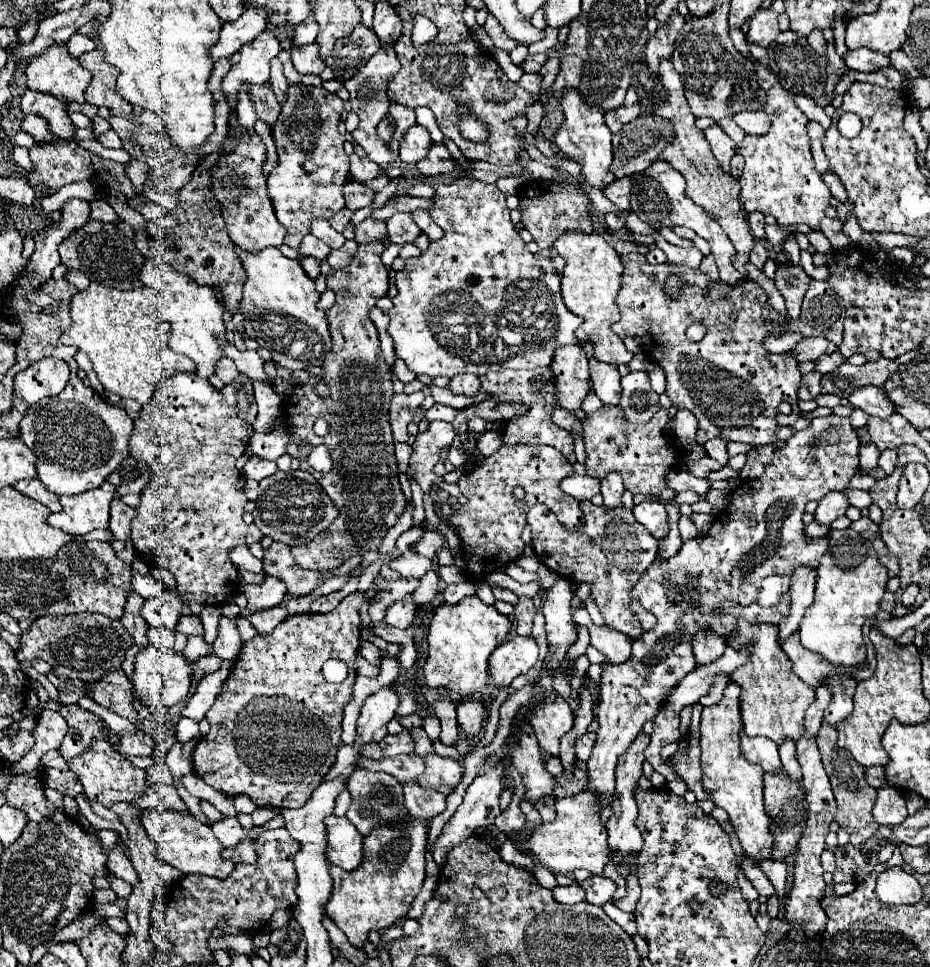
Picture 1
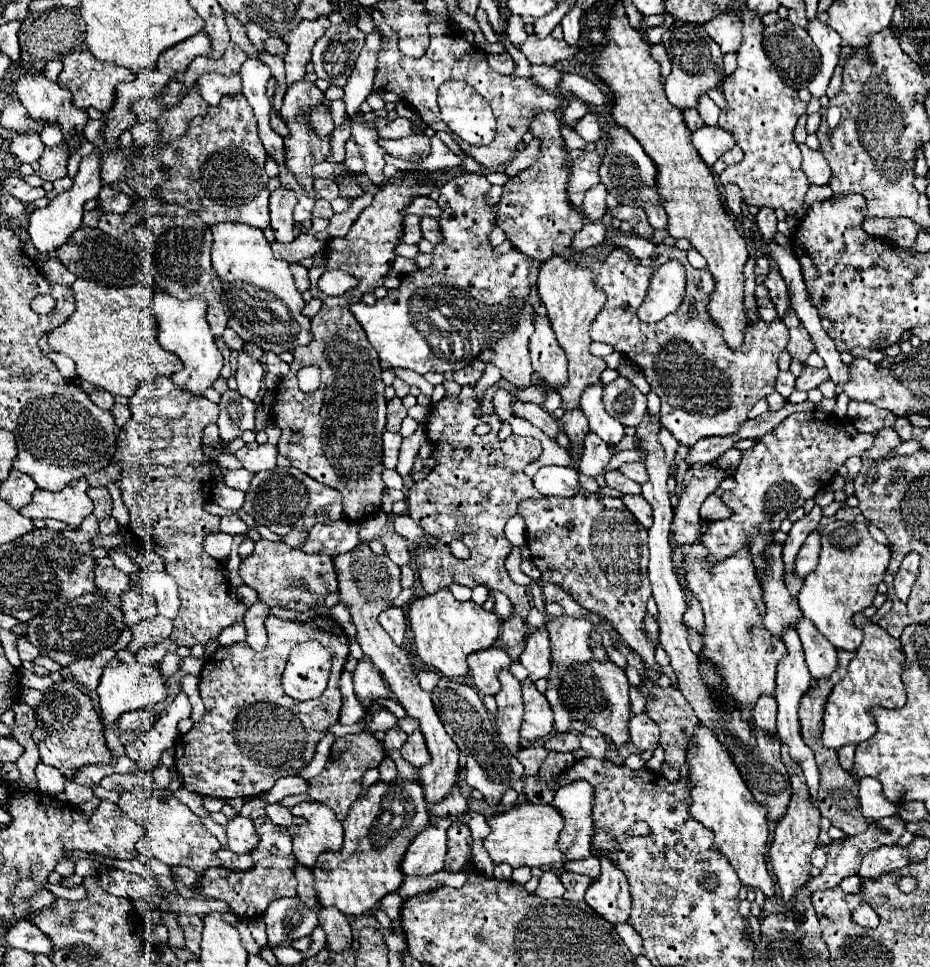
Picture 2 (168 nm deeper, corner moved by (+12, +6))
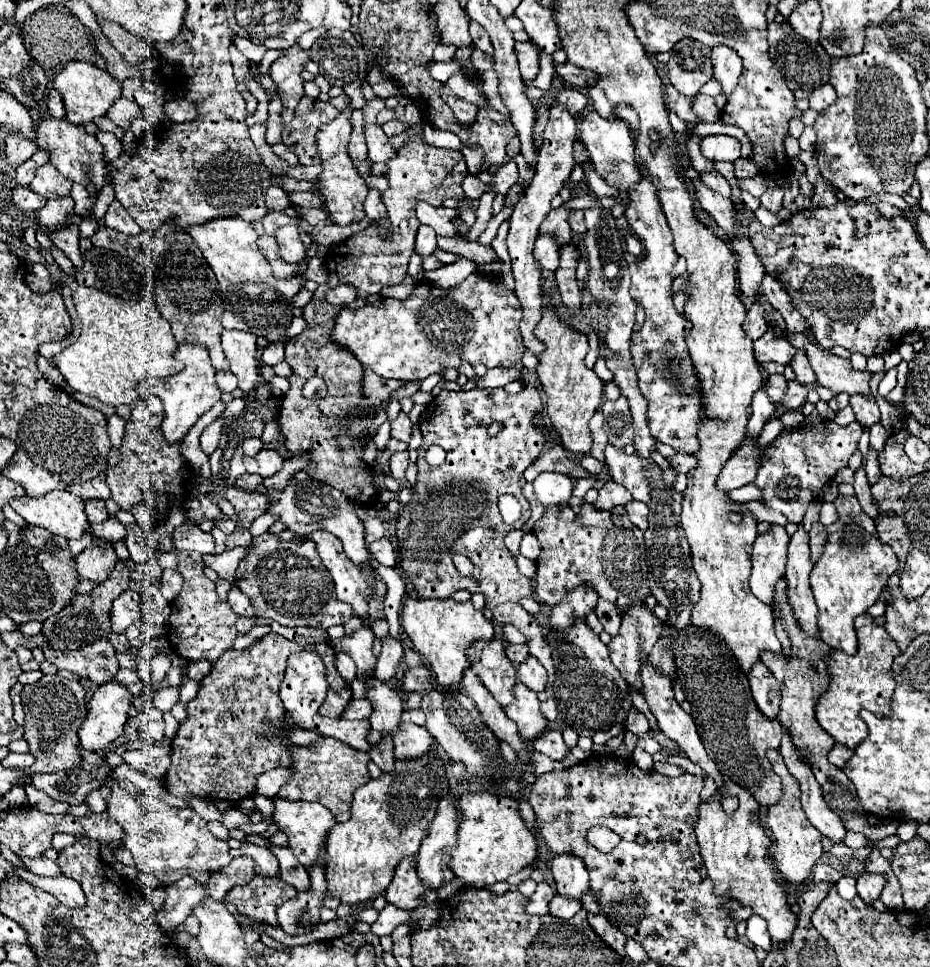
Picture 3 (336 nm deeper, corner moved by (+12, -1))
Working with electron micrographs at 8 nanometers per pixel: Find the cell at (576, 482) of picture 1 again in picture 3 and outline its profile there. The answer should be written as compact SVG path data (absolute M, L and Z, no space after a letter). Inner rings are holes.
M540 473L534 479L534 495L542 507L562 505L572 497L572 479L562 473Z

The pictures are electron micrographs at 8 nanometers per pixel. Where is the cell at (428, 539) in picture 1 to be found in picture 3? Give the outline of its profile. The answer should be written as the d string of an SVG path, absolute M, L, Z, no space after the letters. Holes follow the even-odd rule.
M388 539L374 541L374 543L370 545L370 553L376 557L376 561L378 561L380 565L396 567L396 551L392 549L392 545L390 545Z

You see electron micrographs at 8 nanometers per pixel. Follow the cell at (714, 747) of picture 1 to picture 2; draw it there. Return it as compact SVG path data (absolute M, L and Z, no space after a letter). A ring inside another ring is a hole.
M698 726L696 734L690 738L686 760L690 764L690 780L694 782L694 790L690 792L692 818L714 832L716 848L732 864L740 882L748 888L760 888L766 898L772 898L776 888L766 864L770 830L764 806L754 802L754 796L744 784L726 746L720 744L708 728Z

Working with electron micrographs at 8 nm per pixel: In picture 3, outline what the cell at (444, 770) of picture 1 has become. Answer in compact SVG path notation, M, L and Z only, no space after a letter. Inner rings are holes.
M400 723L400 729L394 733L394 755L396 759L420 759L428 753L434 737L426 731L426 727L418 727L414 723Z

